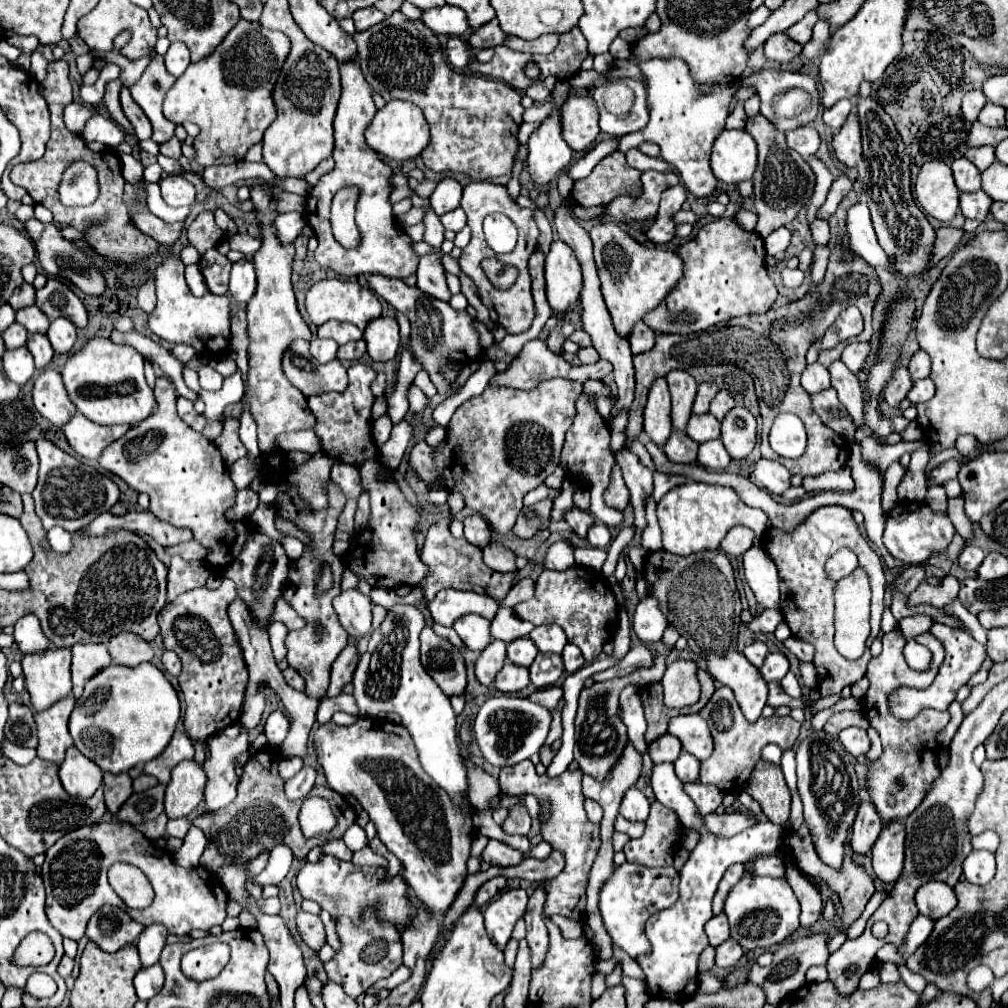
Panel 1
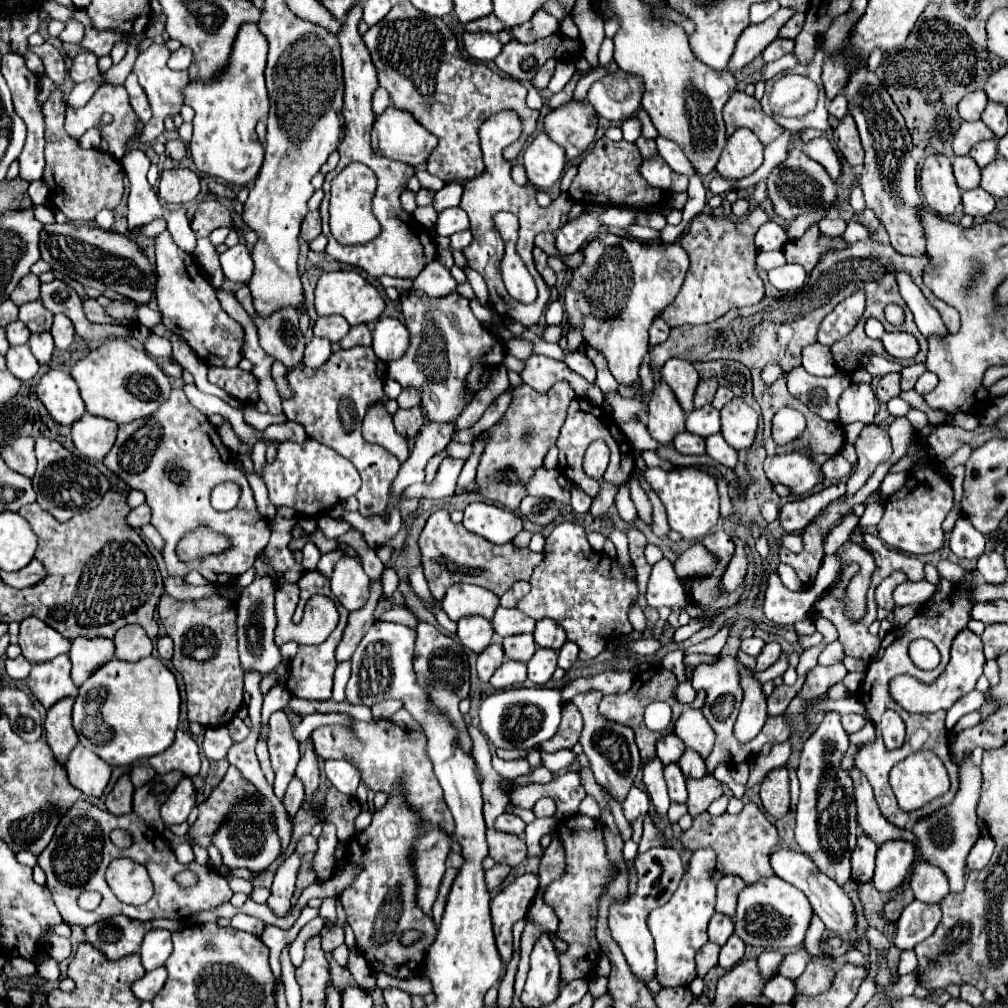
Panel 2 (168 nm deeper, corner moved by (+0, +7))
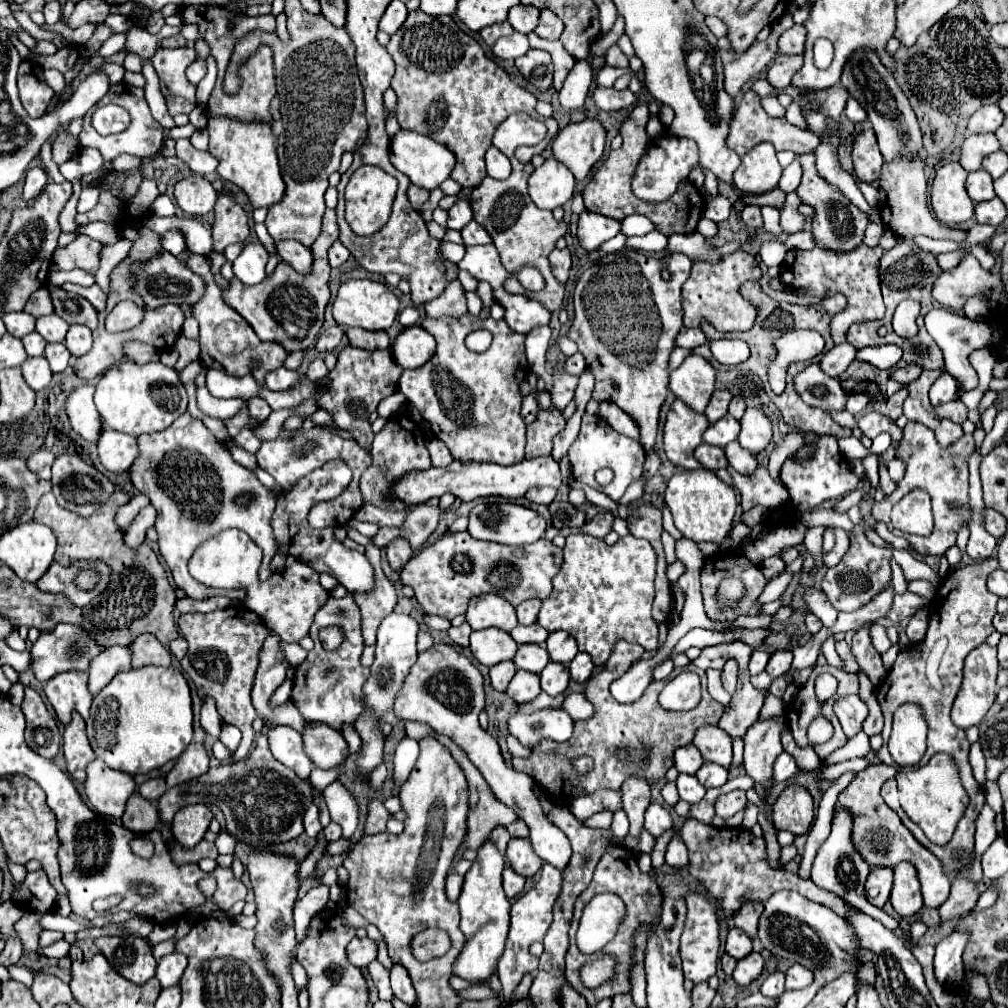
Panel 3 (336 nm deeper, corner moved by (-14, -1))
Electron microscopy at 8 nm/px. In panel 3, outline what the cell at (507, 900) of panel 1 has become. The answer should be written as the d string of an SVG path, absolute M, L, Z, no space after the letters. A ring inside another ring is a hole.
M543 864L541 880L529 892L519 896L511 906L511 930L509 930L509 936L507 936L503 956L499 958L499 964L497 964L497 974L499 974L499 980L503 984L503 998L507 1002L511 1002L511 994L517 988L517 984L521 982L521 978L527 972L537 970L539 958L535 958L529 952L529 946L537 940L543 940L545 932L549 930L551 918L553 918L553 904L555 904L555 898L557 898L559 890L561 890L561 872L553 866L549 866L549 864Z

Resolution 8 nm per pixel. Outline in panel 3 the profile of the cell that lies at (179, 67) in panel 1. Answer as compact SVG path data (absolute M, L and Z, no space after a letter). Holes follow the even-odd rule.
M197 58L197 60L187 68L187 78L189 78L193 84L199 84L205 74L207 74L207 66L205 66L205 60L201 60L201 58Z

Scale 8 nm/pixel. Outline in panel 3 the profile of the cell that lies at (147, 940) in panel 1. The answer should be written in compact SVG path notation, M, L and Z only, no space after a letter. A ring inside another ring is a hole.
M179 952L163 956L163 960L159 960L157 964L157 980L161 982L161 988L177 986L185 966L187 966L187 958Z

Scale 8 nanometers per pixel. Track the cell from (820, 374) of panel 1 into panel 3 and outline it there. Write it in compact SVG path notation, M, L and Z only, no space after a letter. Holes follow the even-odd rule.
M849 342L835 344L835 346L823 356L821 368L823 368L829 376L837 378L837 376L839 376L843 370L847 370L847 366L855 360L855 354L857 354L857 350L855 350Z

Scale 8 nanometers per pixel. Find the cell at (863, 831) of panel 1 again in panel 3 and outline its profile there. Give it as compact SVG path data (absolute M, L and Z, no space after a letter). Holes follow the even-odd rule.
M873 868L867 882L865 882L865 894L867 900L879 908L885 906L889 900L893 886L893 870L891 868Z

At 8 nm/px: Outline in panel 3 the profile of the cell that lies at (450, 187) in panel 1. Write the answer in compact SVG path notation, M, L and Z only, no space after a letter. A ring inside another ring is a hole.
M459 200L459 202L449 210L447 228L451 228L451 230L461 230L461 228L467 226L471 220L473 220L471 204L469 204L467 200Z

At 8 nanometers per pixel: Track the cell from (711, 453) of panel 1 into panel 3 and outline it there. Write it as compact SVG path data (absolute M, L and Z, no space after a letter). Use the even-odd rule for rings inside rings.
M731 442L727 448L725 448L725 454L727 454L727 460L729 464L739 472L739 474L753 474L755 468L757 468L757 456L747 452L745 448L739 446L739 442Z

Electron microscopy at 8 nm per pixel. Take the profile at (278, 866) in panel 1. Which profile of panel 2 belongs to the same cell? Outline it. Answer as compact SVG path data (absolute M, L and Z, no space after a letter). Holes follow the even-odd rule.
M277 710L269 718L271 736L267 740L271 766L275 772L275 796L283 802L287 784L291 782L299 764L299 743L291 738L291 724L283 710Z

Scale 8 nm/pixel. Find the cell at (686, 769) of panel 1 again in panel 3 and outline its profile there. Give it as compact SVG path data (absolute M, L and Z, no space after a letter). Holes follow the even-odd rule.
M705 762L699 768L699 774L695 774L695 776L705 788L717 788L727 782L727 770L719 764L709 764L709 762Z

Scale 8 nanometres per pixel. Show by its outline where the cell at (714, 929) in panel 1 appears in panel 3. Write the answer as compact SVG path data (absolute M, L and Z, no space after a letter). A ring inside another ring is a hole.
M731 928L729 934L727 934L727 944L725 944L725 952L729 956L733 956L735 960L741 960L745 958L747 954L753 952L753 944L751 944L751 938L739 930L739 928Z

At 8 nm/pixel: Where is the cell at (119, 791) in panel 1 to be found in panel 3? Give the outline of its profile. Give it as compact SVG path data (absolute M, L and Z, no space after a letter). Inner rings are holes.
M135 792L127 800L127 810L123 814L123 826L127 830L133 830L135 834L147 834L157 828L159 824L159 812L157 806L149 800L145 800L139 792Z

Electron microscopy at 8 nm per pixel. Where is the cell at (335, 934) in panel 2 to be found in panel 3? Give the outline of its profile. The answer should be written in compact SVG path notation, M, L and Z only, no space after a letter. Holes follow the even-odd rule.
M353 938L347 946L347 954L351 964L365 968L369 962L377 958L377 942L371 938Z

